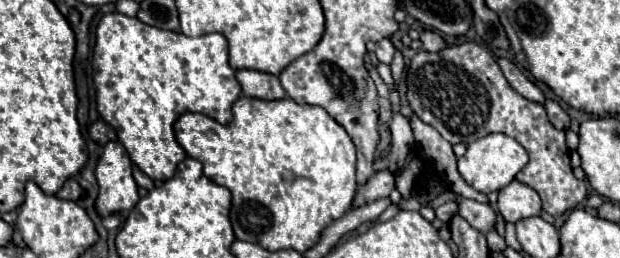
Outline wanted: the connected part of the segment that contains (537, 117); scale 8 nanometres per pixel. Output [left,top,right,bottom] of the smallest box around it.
[407,42,587,218]

